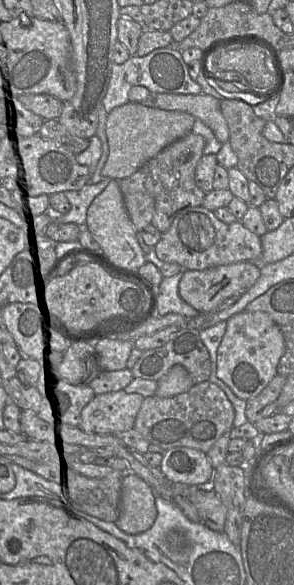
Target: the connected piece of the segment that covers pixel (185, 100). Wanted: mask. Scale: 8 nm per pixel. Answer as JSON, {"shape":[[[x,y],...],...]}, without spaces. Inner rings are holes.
{"shape":[[[152,94],[141,102],[147,107],[191,114],[208,126],[222,143],[229,142],[229,128],[221,112],[220,100],[206,94]]]}

